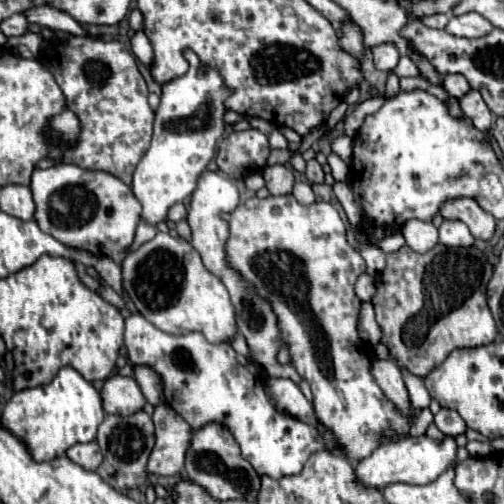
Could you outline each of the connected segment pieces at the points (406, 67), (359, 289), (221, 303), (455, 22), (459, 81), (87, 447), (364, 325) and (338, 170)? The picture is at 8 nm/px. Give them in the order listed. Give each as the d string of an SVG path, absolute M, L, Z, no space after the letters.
M400 57L394 73L396 73L398 77L420 77L418 65L414 65L414 61L410 61L410 57Z
M362 273L356 281L356 295L362 299L362 301L370 301L372 295L374 295L376 287L374 287L374 277L370 277L368 273Z
M158 233L152 241L144 243L142 247L138 247L136 251L130 251L126 255L126 259L122 261L122 283L128 289L128 295L130 295L132 303L136 305L138 313L166 333L186 335L190 331L200 331L214 345L220 345L222 341L230 343L238 333L234 305L232 305L230 293L226 291L222 281L204 267L200 255L196 253L196 249L190 243L170 237L168 233Z
M466 13L466 15L458 15L458 17L450 17L450 21L446 25L446 31L456 35L456 37L484 37L492 29L494 27L490 25L490 21L486 21L478 13Z
M446 75L442 81L442 87L456 99L464 97L470 91L470 85L462 75Z
M92 441L92 443L78 443L78 445L72 445L66 455L80 467L84 469L90 469L94 471L100 463L102 463L102 453L98 451L98 443Z
M362 303L358 331L360 331L360 337L364 337L364 339L372 339L374 343L378 343L378 341L380 341L382 333L380 333L380 329L378 329L376 319L374 319L374 309L372 309L372 303Z
M334 153L328 155L328 165L332 167L332 177L336 181L346 181L348 179L348 165Z

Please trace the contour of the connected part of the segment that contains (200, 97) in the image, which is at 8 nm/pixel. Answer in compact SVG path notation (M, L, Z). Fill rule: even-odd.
M186 49L184 57L190 63L190 69L186 75L162 85L162 101L156 109L152 145L140 159L132 179L132 193L142 205L142 219L152 227L166 221L172 205L182 203L192 195L198 175L216 155L216 143L224 133L226 109L222 101L230 91L224 87L216 69L208 69L204 77L198 77L200 61L194 51Z

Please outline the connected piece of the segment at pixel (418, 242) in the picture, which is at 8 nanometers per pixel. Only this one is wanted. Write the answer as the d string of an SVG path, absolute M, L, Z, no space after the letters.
M418 219L406 221L406 225L402 227L402 235L406 239L406 245L418 253L426 253L438 243L438 229L432 223Z

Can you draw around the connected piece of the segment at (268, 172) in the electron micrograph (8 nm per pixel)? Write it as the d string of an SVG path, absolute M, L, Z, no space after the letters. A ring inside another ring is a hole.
M266 165L262 169L262 177L272 195L286 195L294 187L294 175L284 165Z

